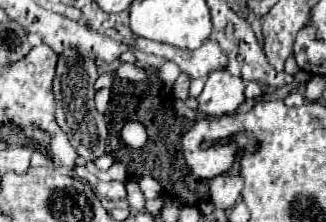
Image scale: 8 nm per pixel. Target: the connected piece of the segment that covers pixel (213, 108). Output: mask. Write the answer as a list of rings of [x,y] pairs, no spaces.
[[[226,69],[212,71],[204,85],[204,91],[198,97],[198,107],[204,115],[222,117],[232,113],[244,101],[244,79],[226,73]]]

